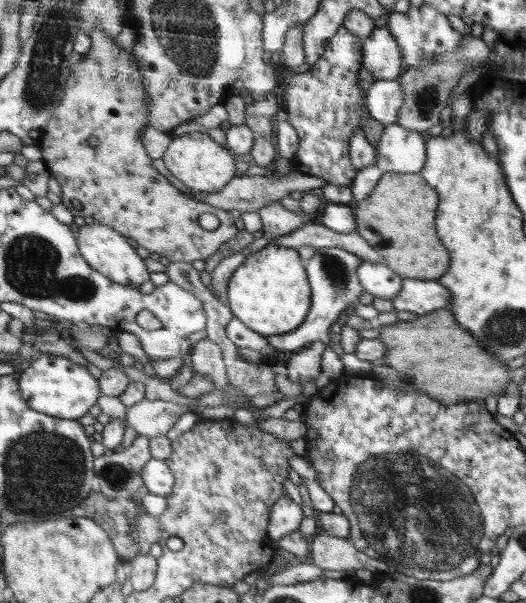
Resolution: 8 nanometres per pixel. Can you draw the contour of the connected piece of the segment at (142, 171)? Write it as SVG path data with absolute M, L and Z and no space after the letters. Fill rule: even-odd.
M95 27L88 36L91 38L91 47L80 62L72 66L62 104L59 104L51 120L47 121L41 139L37 142L43 152L42 161L61 186L62 204L74 216L92 216L99 224L122 231L139 246L167 257L171 263L192 263L213 256L218 252L217 248L221 248L237 234L235 220L225 210L182 193L153 167L142 138L143 130L150 125L150 98L143 82L141 64L129 50L117 45L115 38L107 35L103 29ZM90 136L99 139L95 148L89 146ZM202 214L217 216L217 229L203 229L199 225L199 216Z

